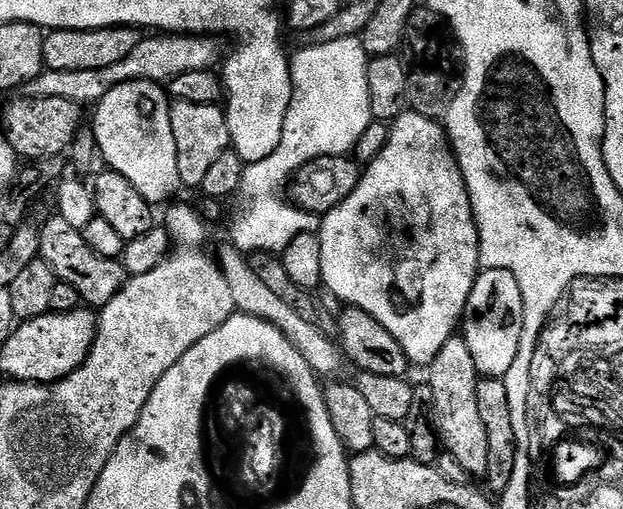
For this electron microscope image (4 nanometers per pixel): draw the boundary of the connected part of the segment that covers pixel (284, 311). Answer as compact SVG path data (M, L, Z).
M225 244L218 253L220 270L226 276L226 284L230 284L230 296L234 296L234 304L241 314L249 314L255 318L264 319L278 327L284 336L300 352L302 358L310 364L315 373L324 378L335 377L344 365L343 351L339 345L325 331L316 329L312 324L302 319L293 308L291 302L279 299L277 295L261 279L258 272L254 272L251 261L246 257L245 251L237 250L231 244Z

